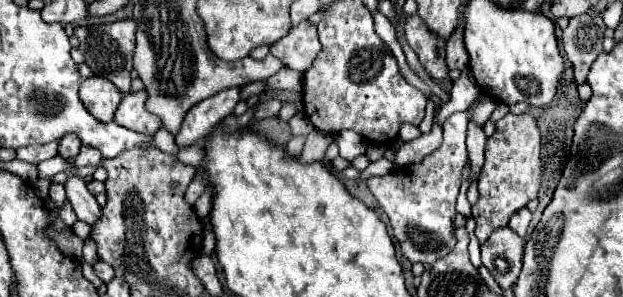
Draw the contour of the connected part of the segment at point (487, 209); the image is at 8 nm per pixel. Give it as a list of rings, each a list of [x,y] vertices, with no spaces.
[[[506,114],[496,122],[496,132],[486,142],[486,162],[478,178],[480,198],[472,206],[472,216],[476,220],[476,236],[470,234],[470,260],[476,268],[480,262],[480,244],[486,238],[508,224],[510,216],[524,208],[530,200],[538,198],[542,184],[542,160],[540,160],[540,130],[532,114]]]

